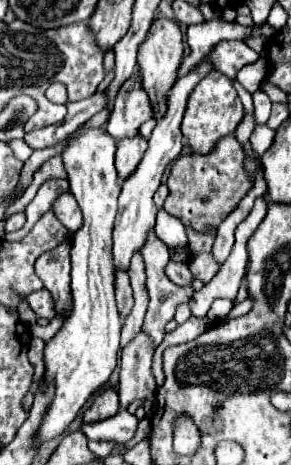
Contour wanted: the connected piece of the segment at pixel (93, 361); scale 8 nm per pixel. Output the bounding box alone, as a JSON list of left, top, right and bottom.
[36,129,122,447]

